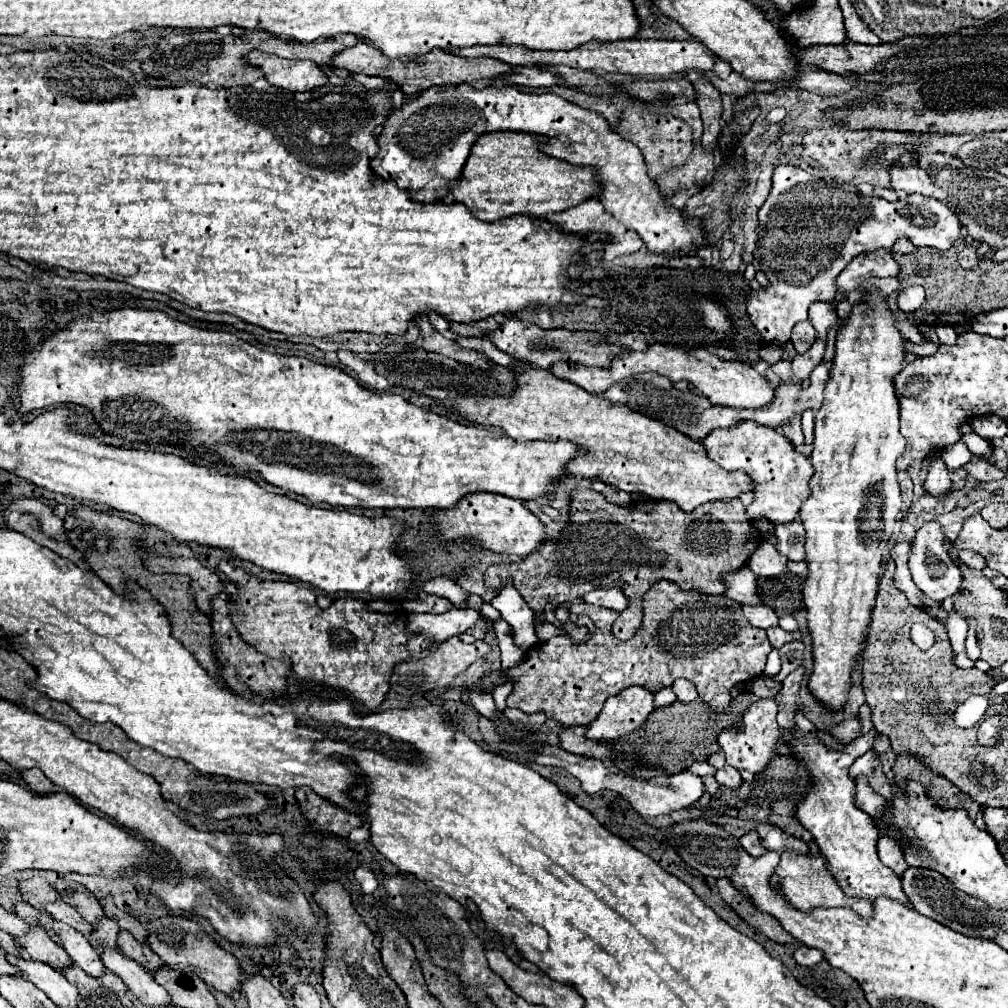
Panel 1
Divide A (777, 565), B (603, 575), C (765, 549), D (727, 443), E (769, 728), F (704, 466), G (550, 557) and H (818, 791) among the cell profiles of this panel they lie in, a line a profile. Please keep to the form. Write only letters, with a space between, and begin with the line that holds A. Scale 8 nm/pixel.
A C
B G
D
E
F
H

